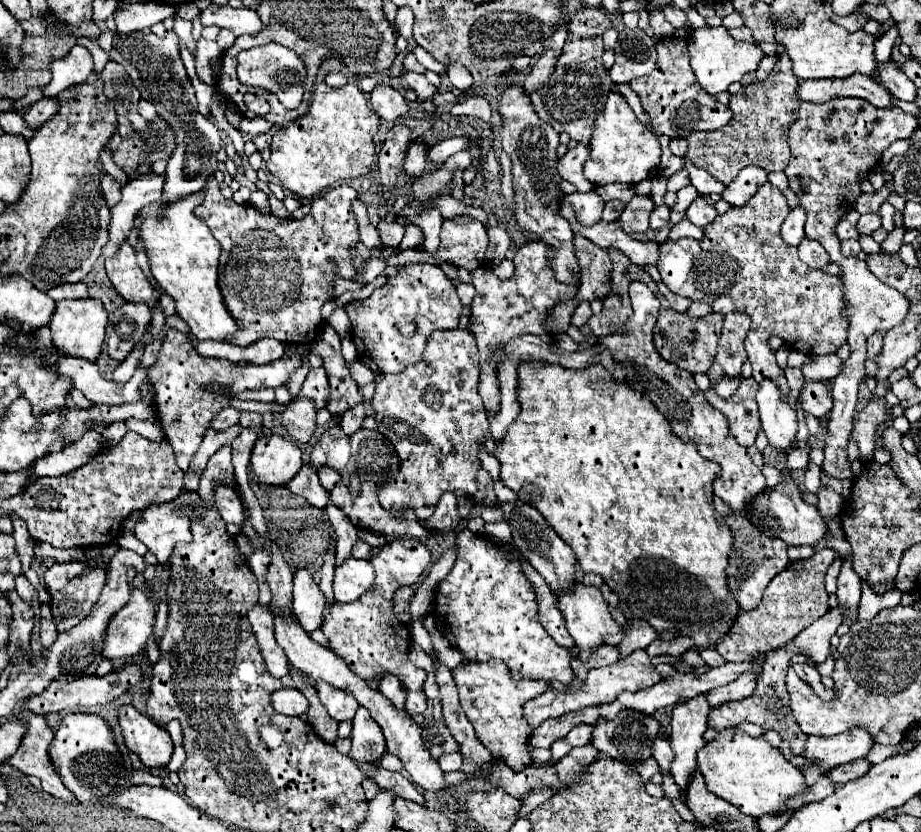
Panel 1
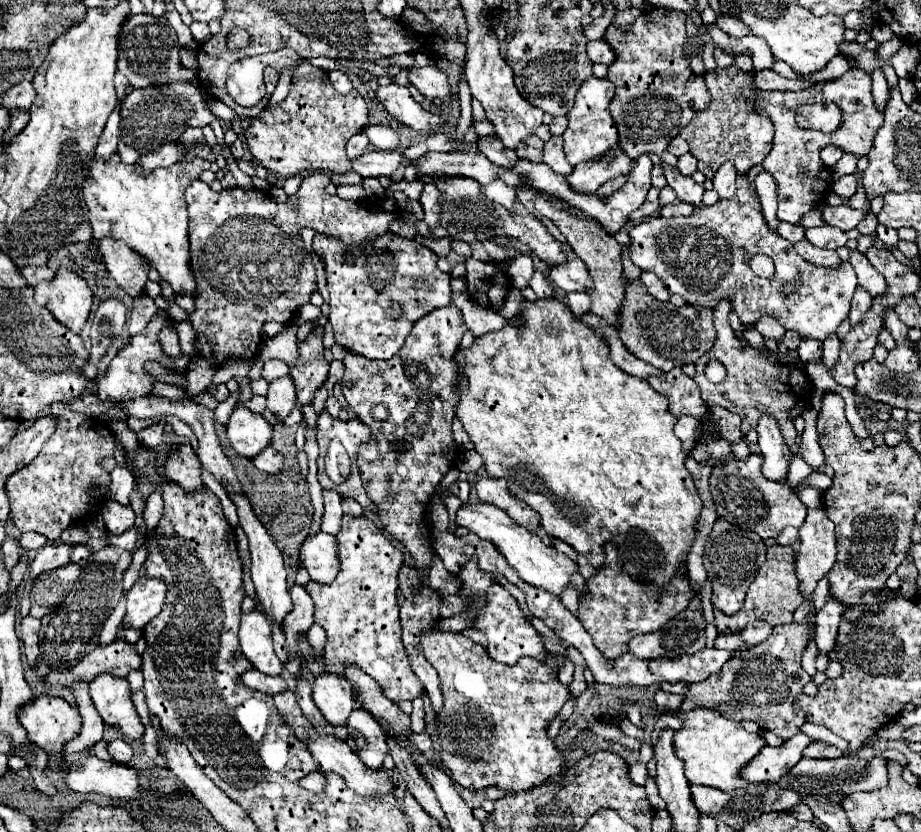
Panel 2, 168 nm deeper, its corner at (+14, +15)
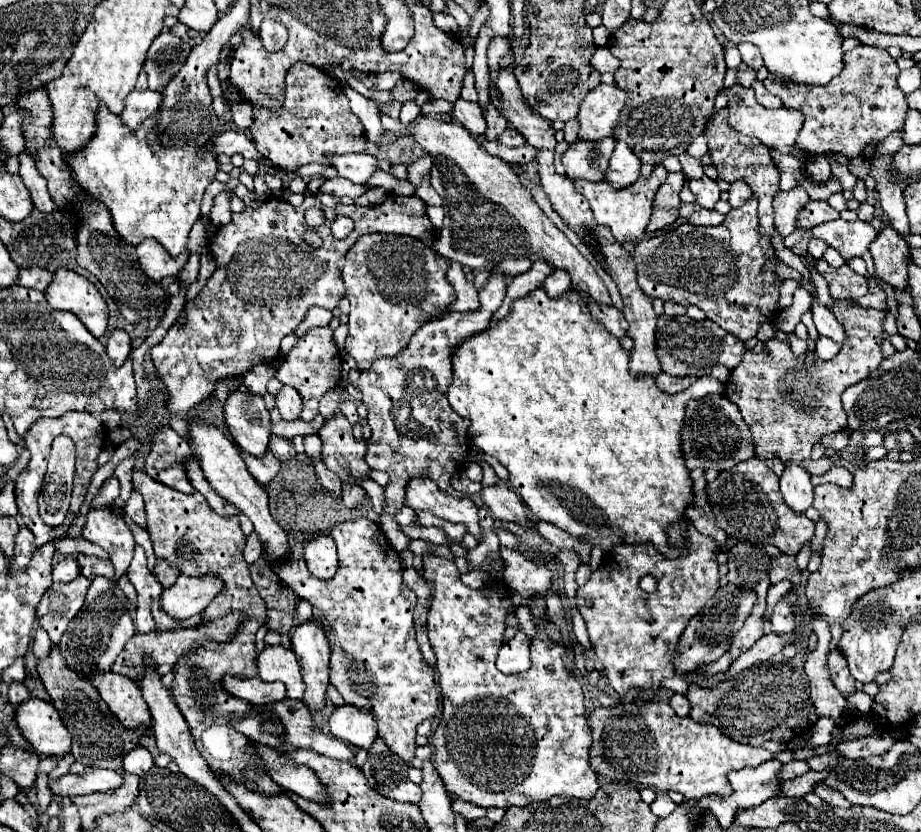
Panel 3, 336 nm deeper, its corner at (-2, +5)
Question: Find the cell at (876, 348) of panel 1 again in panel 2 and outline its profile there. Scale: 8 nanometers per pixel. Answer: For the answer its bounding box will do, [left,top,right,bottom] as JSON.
[850,288,872,324]

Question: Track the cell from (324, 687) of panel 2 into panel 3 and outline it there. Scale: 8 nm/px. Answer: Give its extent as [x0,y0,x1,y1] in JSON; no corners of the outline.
[330,704,378,750]

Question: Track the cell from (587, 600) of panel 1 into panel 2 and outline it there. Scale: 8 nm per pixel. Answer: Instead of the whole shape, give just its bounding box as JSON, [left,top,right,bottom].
[456,504,578,596]

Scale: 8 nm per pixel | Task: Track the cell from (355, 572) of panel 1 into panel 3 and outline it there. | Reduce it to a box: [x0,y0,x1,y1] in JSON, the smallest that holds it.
[304,536,338,580]

